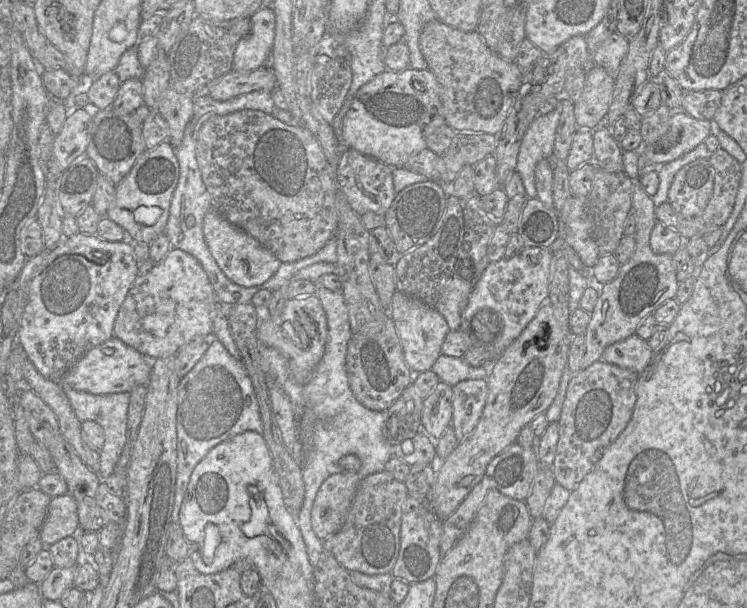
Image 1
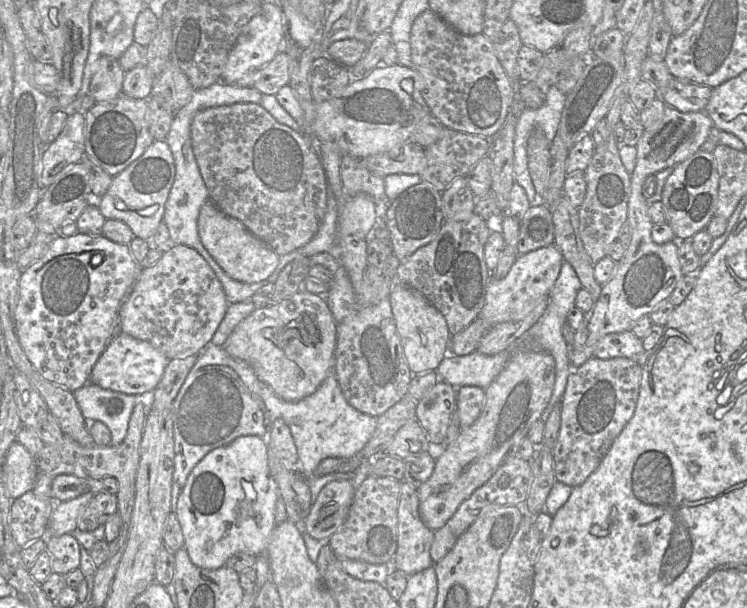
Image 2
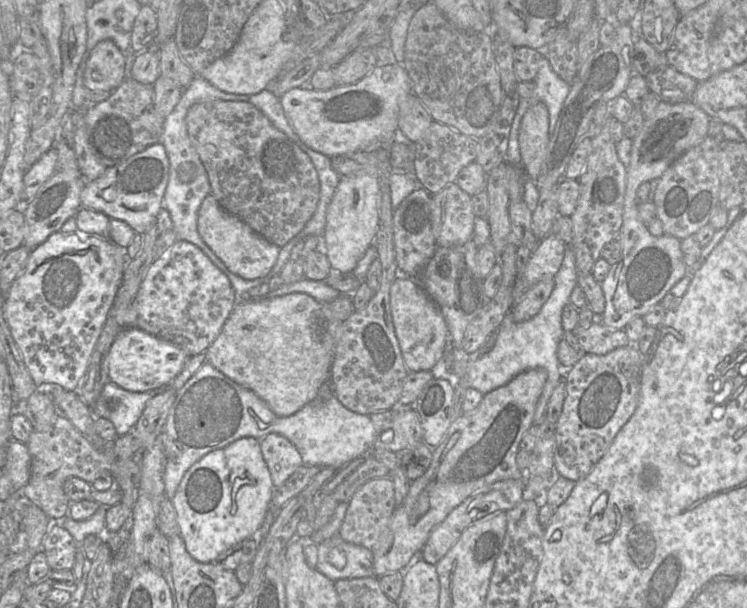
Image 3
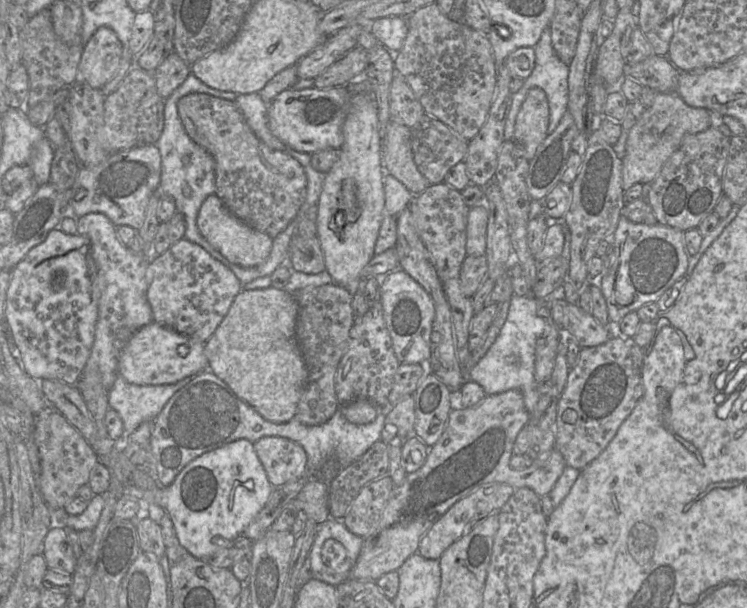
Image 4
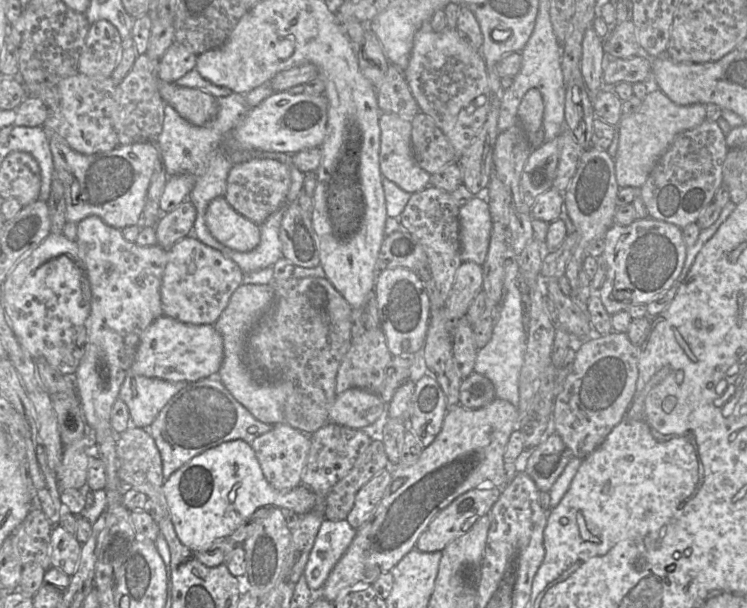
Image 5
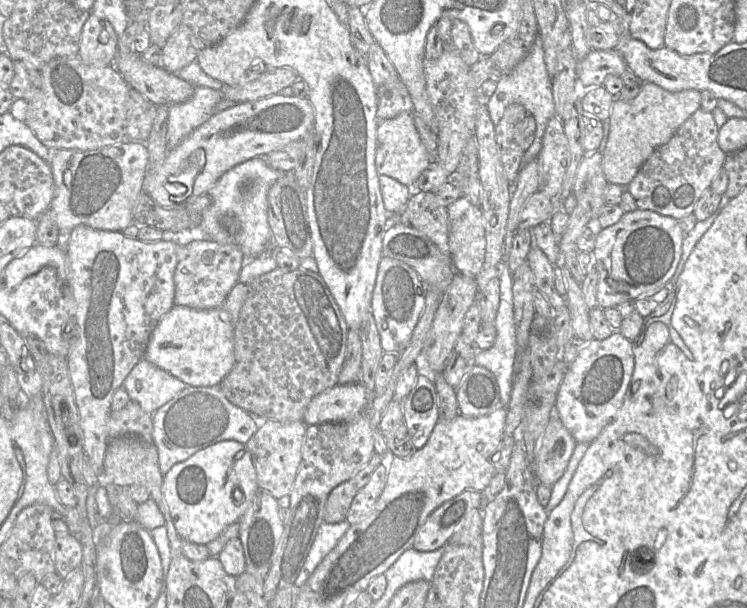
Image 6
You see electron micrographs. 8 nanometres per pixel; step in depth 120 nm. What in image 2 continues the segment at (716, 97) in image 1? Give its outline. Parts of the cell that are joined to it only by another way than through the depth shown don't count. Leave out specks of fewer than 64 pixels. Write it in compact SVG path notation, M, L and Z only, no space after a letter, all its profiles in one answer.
M673 78L664 88L656 89L667 106L687 112L705 111L712 94L712 89L706 85L698 85Z

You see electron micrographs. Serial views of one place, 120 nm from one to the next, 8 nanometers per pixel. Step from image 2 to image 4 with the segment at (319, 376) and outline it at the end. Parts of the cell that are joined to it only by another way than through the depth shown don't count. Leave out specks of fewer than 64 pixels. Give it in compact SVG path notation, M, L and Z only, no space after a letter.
M272 286L244 290L236 295L226 316L205 342L208 369L223 380L238 398L255 409L265 420L286 423L294 418L307 379L307 369L295 336L298 304L294 294Z

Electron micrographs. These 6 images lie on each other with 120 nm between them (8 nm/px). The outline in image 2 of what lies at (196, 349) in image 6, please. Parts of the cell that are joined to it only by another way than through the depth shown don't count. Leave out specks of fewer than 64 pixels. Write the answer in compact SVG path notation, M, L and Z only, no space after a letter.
M126 333L112 337L93 366L90 382L104 389L125 394L153 394L159 384L169 359L147 341L136 339Z

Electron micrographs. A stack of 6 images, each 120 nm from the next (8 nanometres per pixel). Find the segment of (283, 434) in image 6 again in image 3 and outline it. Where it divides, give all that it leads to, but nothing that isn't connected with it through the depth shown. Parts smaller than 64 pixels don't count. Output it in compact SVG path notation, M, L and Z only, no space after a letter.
M270 433L260 441L263 459L275 488L280 487L303 465L297 448L285 437Z

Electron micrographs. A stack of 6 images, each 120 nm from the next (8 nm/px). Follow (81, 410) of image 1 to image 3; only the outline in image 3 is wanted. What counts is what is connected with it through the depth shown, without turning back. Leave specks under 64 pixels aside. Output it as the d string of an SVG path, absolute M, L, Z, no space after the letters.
M108 381L99 398L90 408L95 417L110 420L118 436L122 436L133 430L146 403L155 393L156 391L128 391Z

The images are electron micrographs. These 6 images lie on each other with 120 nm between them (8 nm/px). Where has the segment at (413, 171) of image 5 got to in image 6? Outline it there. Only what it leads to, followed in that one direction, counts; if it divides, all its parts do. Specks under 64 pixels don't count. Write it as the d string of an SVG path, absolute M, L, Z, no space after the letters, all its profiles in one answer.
M401 113L392 119L379 122L375 156L375 166L379 175L391 177L410 187L429 162L430 157L416 129L413 113Z

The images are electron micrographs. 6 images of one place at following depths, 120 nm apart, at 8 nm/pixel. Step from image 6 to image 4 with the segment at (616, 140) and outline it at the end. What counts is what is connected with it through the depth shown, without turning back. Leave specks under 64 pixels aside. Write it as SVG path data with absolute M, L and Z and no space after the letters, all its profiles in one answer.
M657 93L652 106L645 109L628 132L626 152L622 159L624 192L634 184L651 184L686 135L705 131L709 127L709 110L688 106L677 93Z

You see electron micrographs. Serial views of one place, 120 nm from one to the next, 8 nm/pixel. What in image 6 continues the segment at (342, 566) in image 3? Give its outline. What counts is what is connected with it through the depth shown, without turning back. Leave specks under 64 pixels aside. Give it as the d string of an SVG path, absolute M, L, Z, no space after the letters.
M347 520L339 523L323 522L316 534L305 563L293 586L302 587L323 558L337 545L338 541L349 529Z

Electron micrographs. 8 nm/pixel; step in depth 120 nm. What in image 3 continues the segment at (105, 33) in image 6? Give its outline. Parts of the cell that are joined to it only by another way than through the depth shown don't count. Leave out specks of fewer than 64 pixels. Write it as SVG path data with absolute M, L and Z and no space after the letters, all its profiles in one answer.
M111 39L100 41L91 51L84 86L91 91L114 91L126 78L125 53Z

